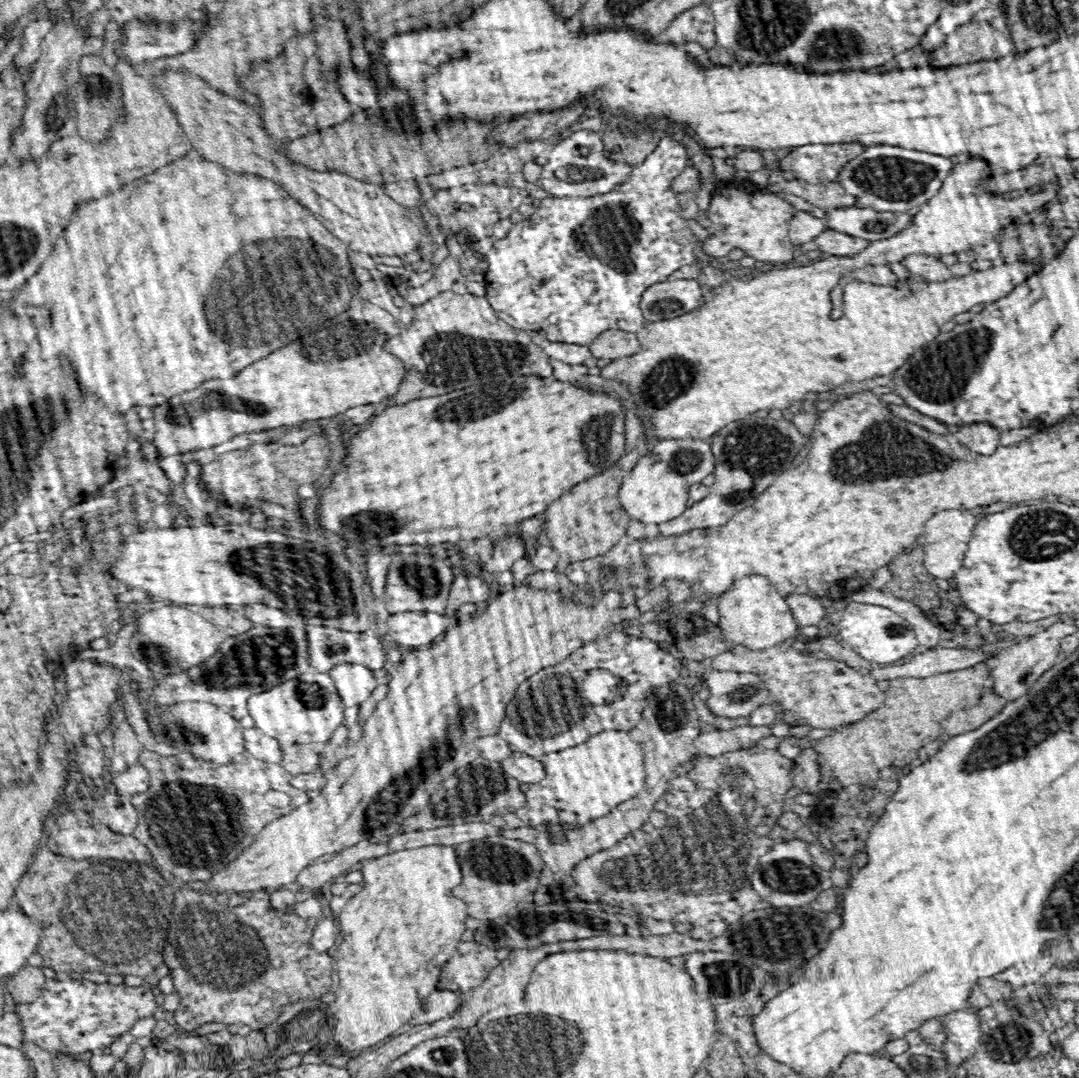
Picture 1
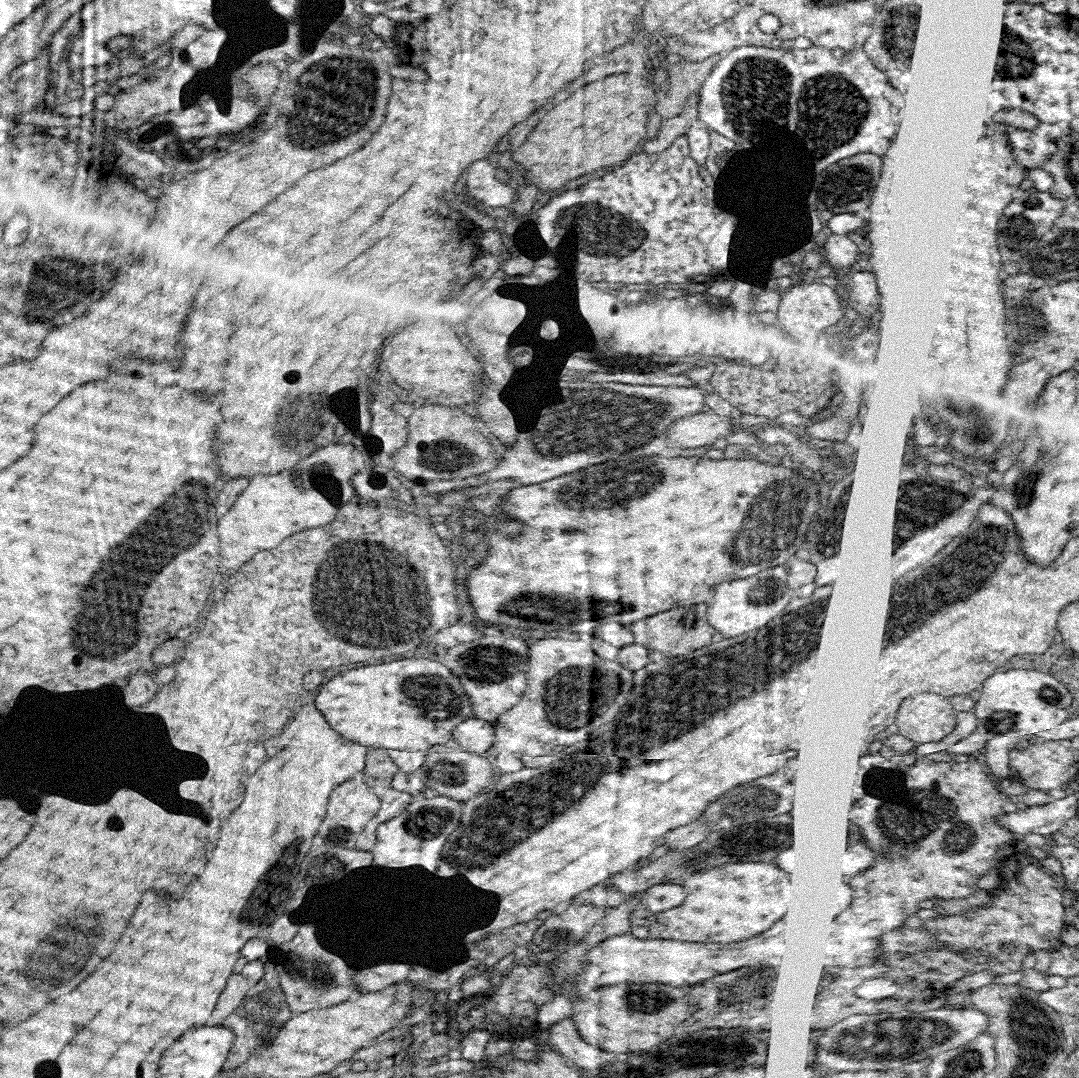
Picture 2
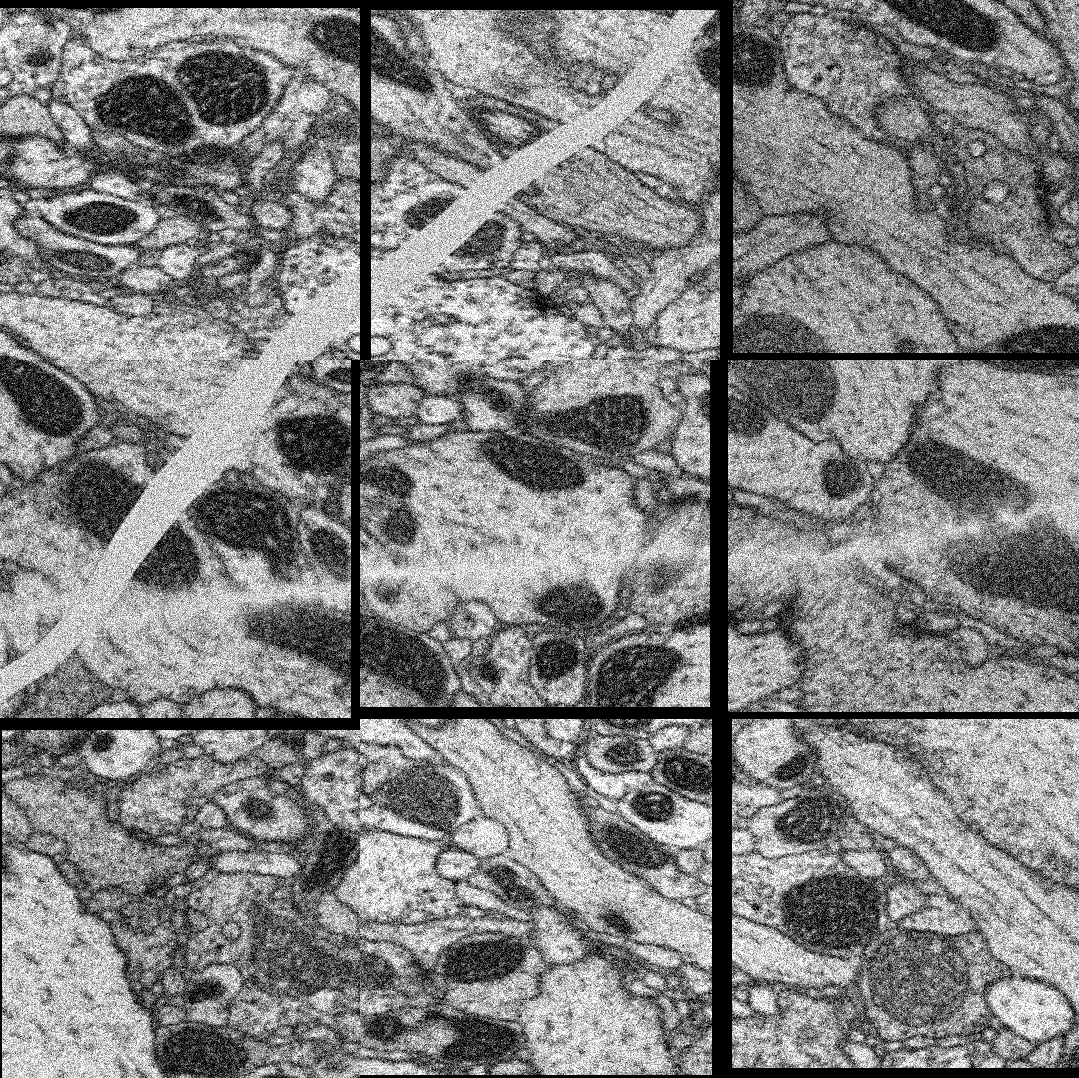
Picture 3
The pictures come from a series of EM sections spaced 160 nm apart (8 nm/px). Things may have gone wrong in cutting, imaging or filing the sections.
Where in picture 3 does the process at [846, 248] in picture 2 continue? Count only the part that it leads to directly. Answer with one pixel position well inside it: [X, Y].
[178, 258]

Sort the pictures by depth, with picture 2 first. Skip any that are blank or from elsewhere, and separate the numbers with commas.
2, 3, 1

